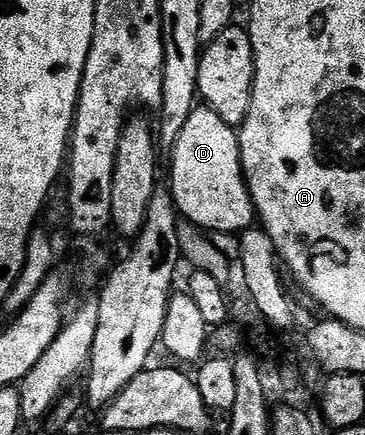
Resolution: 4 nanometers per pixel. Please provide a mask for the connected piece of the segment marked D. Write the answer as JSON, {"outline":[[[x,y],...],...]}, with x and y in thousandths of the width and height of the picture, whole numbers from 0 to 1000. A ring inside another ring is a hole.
{"outline":[[[562,241],[534,251],[504,283],[490,320],[466,345],[466,446],[490,492],[562,533],[649,538],[701,508],[696,471],[663,393],[649,299]]]}

